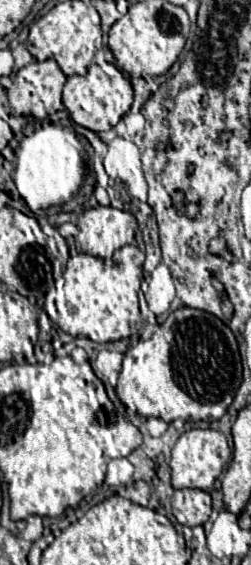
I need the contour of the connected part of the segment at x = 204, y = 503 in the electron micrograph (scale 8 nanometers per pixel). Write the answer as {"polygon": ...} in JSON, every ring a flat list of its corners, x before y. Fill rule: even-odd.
{"polygon":[[178,489,172,497,172,511,180,525,196,527,208,521,210,509,210,495,200,489]]}

